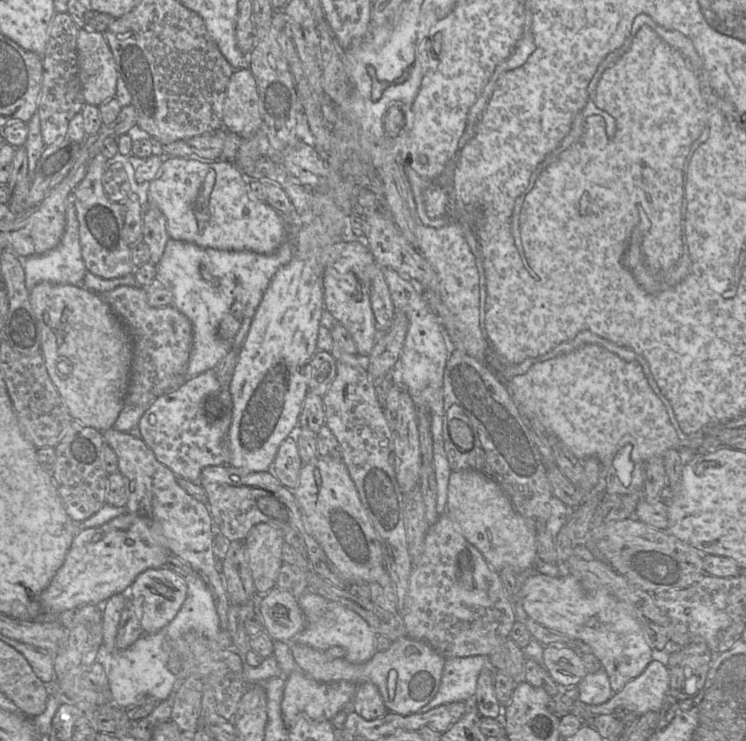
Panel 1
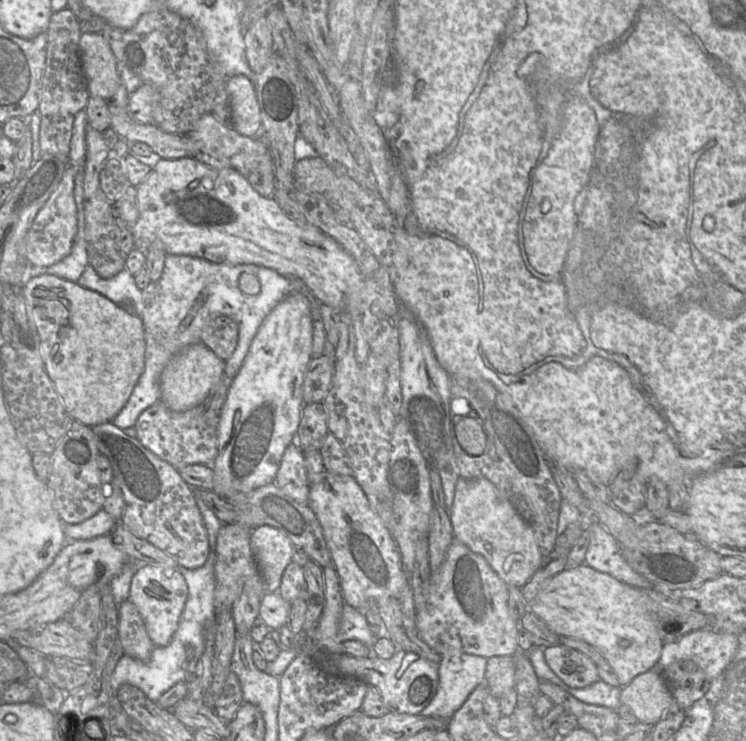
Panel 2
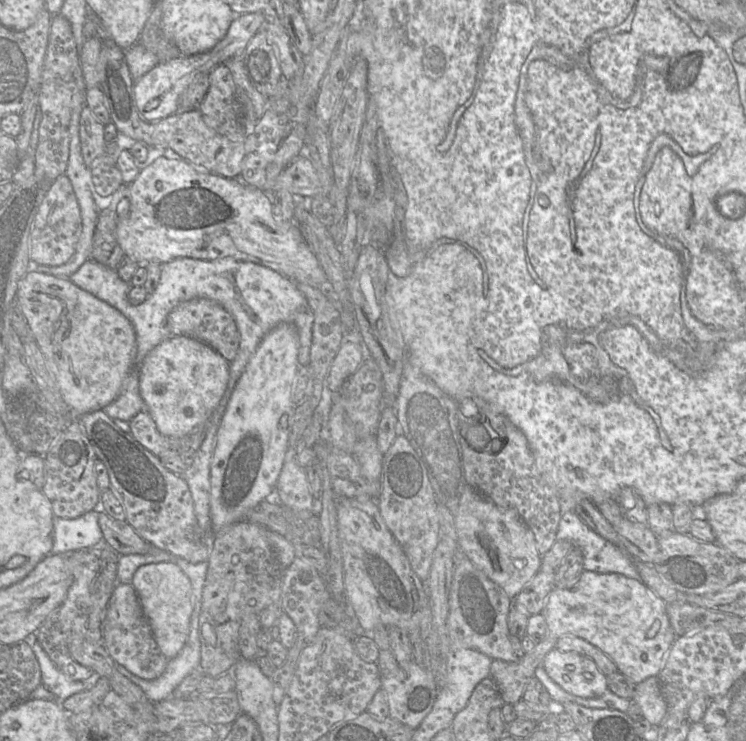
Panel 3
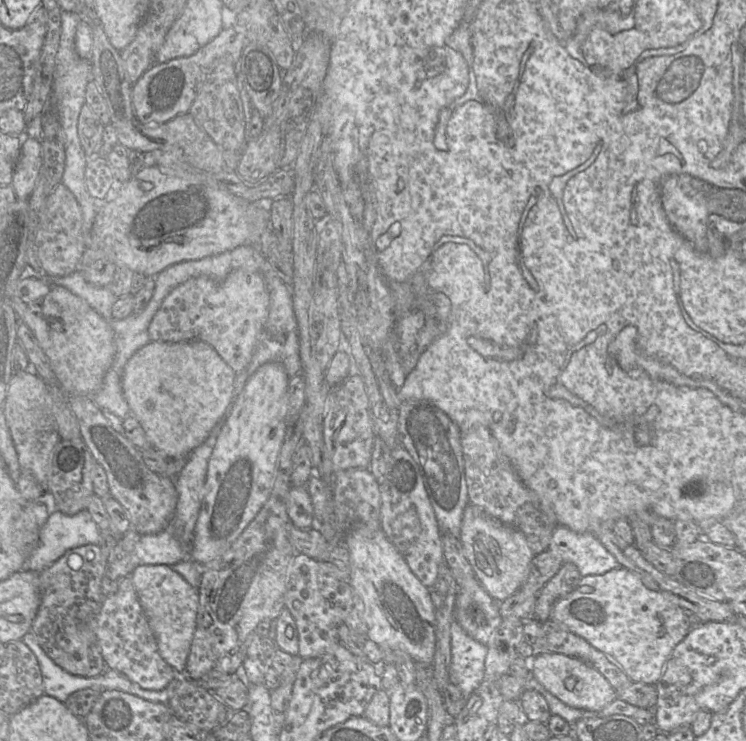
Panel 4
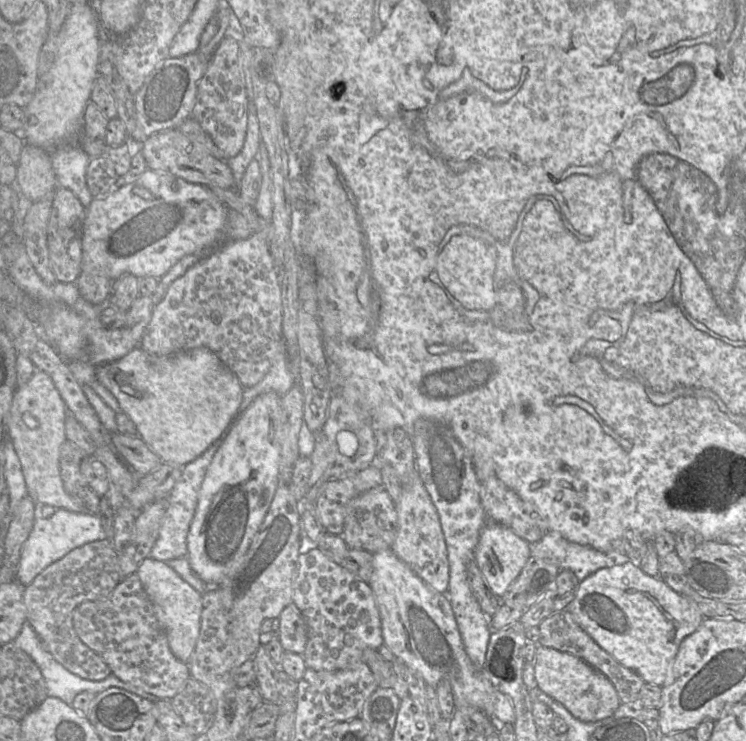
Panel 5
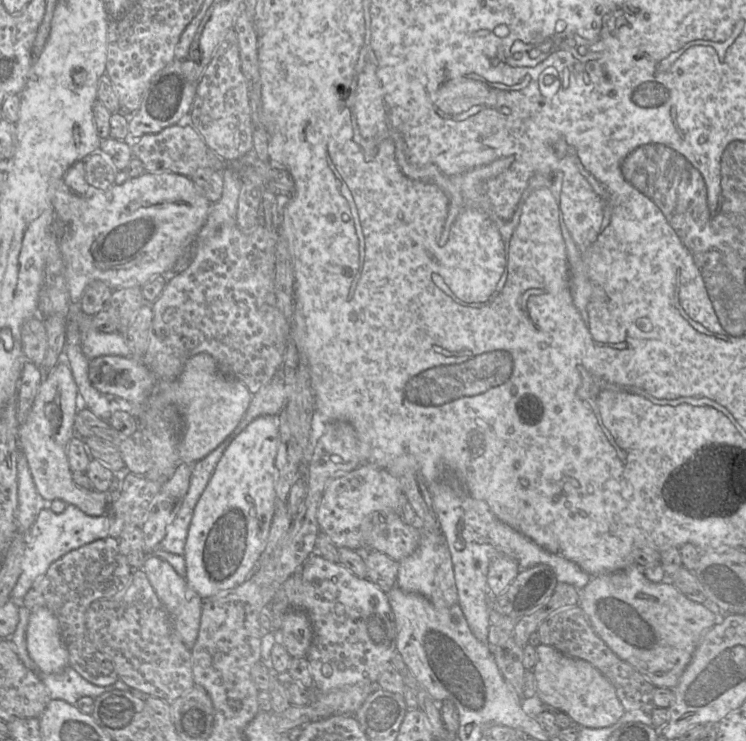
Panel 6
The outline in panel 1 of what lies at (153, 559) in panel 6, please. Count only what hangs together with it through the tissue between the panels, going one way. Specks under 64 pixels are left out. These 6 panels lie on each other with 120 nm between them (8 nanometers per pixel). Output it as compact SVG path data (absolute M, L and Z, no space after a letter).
M166 568L147 569L140 573L128 590L144 634L155 634L167 626L181 609L187 596L184 577Z

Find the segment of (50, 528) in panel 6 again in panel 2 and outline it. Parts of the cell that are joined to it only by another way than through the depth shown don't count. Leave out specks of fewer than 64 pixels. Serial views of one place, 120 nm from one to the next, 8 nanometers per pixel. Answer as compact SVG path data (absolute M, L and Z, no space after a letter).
M103 508L95 515L78 524L64 524L63 532L67 541L90 540L110 534L117 521Z

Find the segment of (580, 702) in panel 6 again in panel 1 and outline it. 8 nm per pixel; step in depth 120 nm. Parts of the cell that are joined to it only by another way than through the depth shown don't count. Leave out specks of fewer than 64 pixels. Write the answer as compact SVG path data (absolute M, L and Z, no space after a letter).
M546 646L544 667L562 688L577 686L587 674L580 655L569 647Z

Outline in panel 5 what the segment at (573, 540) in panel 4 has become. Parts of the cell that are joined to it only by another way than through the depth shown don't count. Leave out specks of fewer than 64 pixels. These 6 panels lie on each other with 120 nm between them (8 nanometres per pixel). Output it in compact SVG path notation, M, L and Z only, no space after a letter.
M549 531L540 541L530 544L531 556L572 571L579 581L602 568L617 565L612 555L568 541L560 533Z

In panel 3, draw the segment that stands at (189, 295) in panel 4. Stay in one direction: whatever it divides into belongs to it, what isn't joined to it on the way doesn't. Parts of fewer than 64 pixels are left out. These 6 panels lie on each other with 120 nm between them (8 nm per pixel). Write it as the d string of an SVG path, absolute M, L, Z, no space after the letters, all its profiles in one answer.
M195 298L178 304L167 316L166 324L169 336L189 336L210 345L228 362L231 362L238 351L240 333L233 316L219 303L207 298Z

